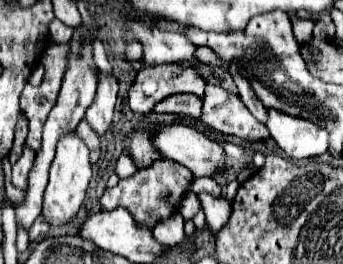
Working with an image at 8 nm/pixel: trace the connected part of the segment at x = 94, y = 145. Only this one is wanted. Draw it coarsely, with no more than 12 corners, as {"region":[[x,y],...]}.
{"region":[[82,119],[78,133],[90,149],[91,163],[101,155],[101,140]]}

